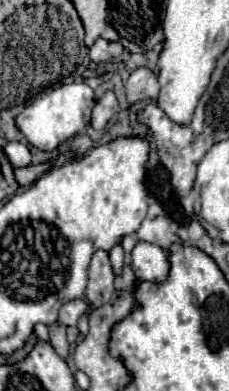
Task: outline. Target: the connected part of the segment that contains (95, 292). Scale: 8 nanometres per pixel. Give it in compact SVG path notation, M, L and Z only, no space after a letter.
M96 250L88 268L88 286L86 300L90 306L100 308L110 302L114 294L114 272L106 250Z

